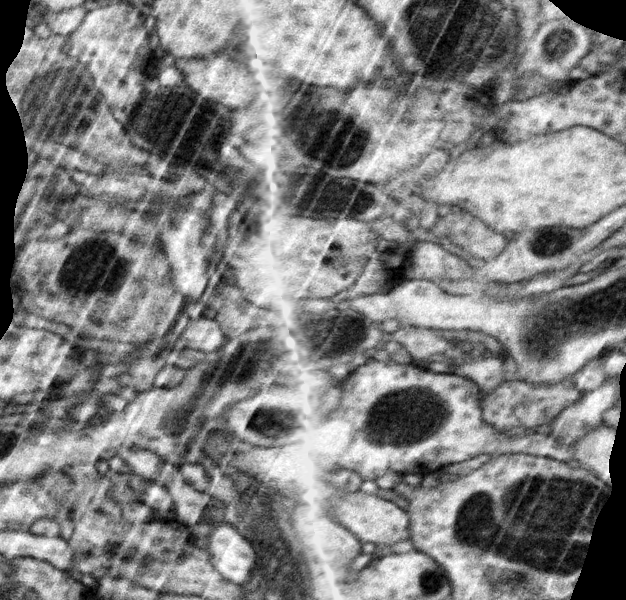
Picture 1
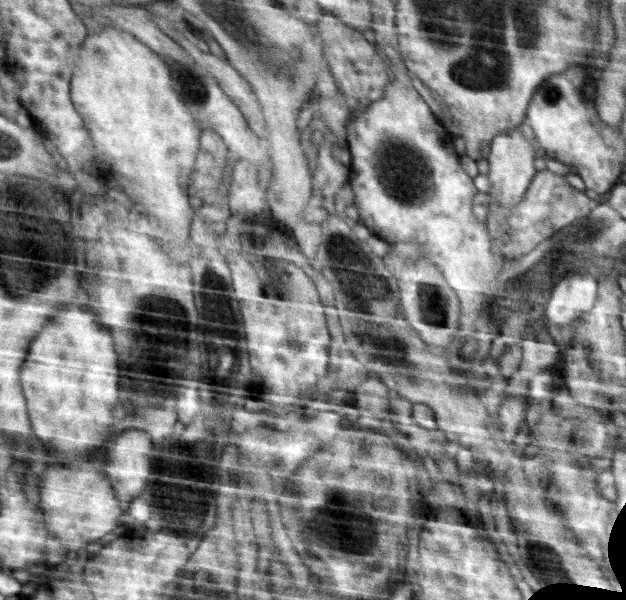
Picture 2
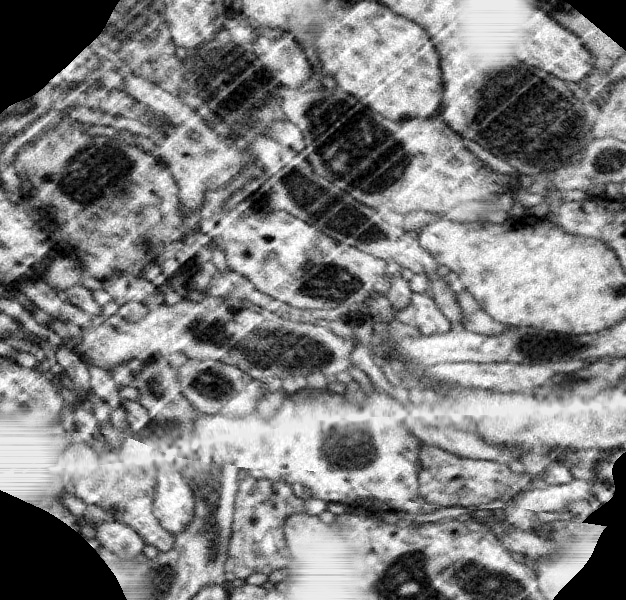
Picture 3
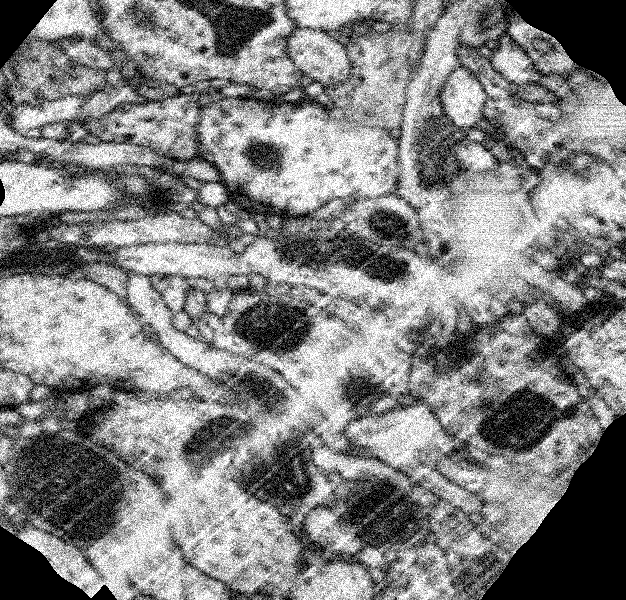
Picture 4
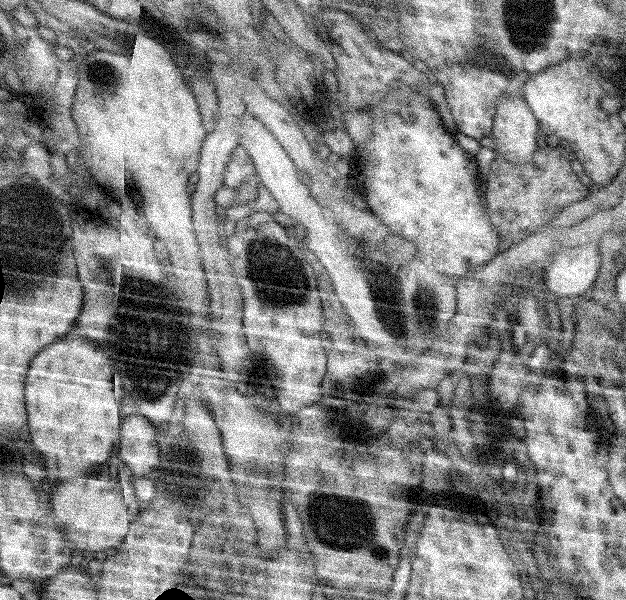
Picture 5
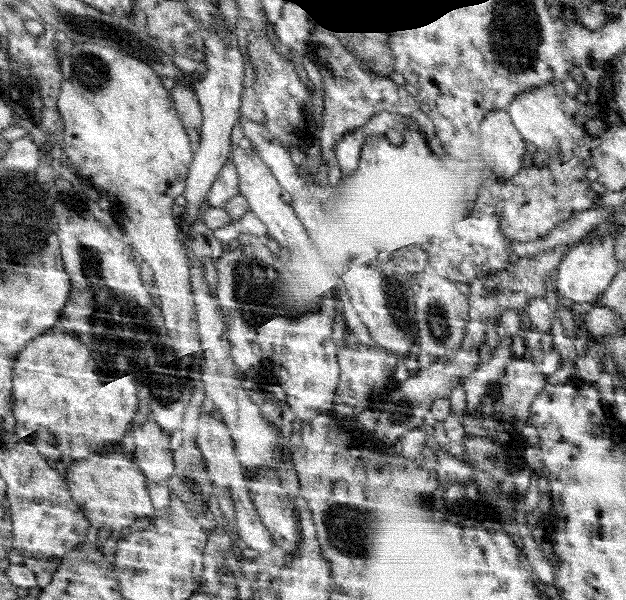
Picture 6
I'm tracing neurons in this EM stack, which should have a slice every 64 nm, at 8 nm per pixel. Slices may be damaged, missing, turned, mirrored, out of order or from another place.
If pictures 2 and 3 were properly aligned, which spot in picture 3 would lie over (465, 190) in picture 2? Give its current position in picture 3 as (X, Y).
(322, 488)

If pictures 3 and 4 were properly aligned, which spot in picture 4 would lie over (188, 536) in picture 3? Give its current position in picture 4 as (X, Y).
(450, 69)

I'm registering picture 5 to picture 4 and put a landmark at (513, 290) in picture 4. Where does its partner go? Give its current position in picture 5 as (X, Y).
(438, 433)

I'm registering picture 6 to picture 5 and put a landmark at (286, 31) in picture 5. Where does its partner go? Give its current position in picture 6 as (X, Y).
(273, 53)

